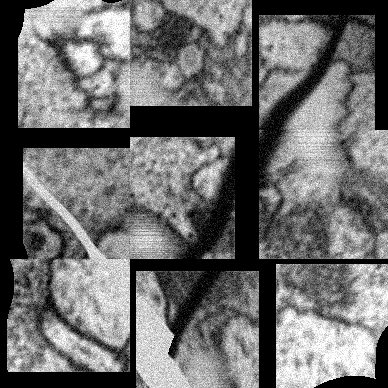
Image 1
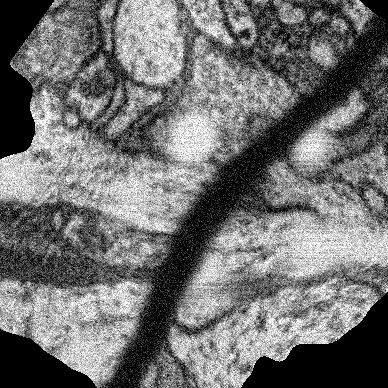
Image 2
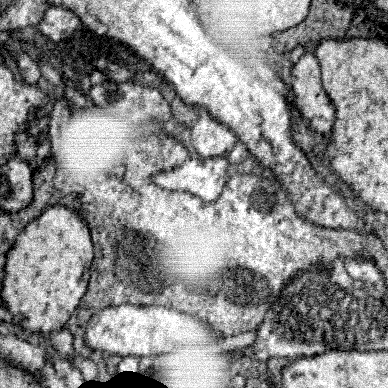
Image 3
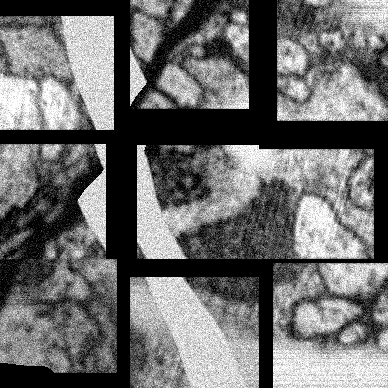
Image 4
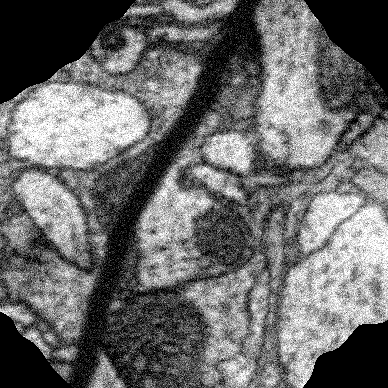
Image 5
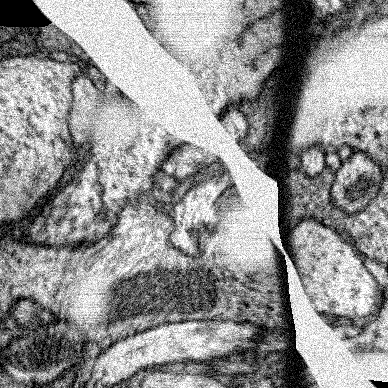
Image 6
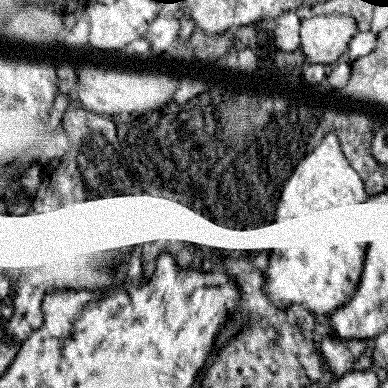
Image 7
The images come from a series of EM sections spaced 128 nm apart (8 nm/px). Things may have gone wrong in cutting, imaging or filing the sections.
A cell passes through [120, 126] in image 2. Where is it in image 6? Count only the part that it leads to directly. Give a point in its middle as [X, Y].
[313, 158]

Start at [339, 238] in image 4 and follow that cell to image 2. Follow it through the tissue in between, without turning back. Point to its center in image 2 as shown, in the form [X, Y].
[149, 30]

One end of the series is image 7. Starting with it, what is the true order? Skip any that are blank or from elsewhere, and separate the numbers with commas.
7, 1, 4, 5, 3, 6, 2

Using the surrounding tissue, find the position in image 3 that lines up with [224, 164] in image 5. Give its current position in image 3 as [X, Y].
[216, 140]

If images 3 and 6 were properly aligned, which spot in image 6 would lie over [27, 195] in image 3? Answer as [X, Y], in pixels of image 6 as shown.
[342, 183]

